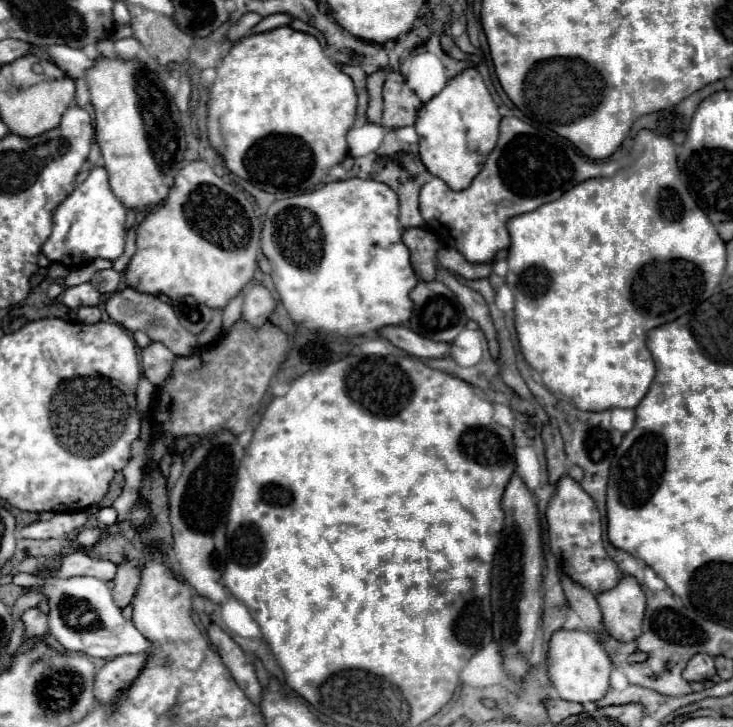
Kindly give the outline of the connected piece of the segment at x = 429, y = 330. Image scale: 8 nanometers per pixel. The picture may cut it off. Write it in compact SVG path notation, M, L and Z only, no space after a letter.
M421 280L411 292L411 300L415 304L415 312L409 326L417 334L441 342L453 342L465 328L467 318L463 316L457 298L443 282Z

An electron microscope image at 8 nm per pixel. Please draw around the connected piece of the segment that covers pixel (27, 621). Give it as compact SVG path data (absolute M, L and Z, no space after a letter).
M37 606L35 608L27 608L21 616L23 628L25 628L25 638L29 640L45 640L49 636L47 630L47 614L41 612Z

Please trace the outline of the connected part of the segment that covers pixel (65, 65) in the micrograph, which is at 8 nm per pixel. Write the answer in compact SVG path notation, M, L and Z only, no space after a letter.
M59 44L59 46L47 46L45 52L69 78L75 78L75 80L81 78L85 70L93 66L91 58L87 58L79 48Z

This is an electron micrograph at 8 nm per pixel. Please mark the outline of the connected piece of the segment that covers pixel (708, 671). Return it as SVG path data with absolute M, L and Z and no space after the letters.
M695 654L689 662L687 668L683 670L683 678L689 682L705 682L715 676L715 664L709 654Z

